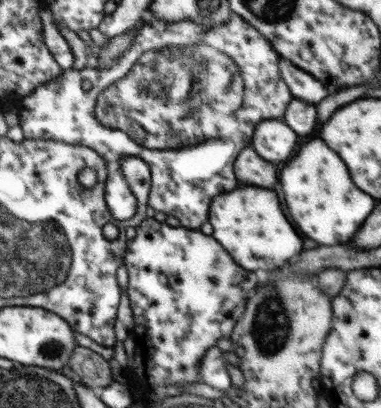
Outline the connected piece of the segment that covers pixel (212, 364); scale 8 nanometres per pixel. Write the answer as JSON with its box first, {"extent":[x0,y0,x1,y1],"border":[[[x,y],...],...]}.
{"extent":[200,346,233,391],"border":[[[218,346],[211,347],[205,351],[200,363],[201,382],[216,387],[220,391],[228,391],[233,384],[230,382],[230,375],[227,371],[227,366],[230,365],[225,359],[224,351]]]}

